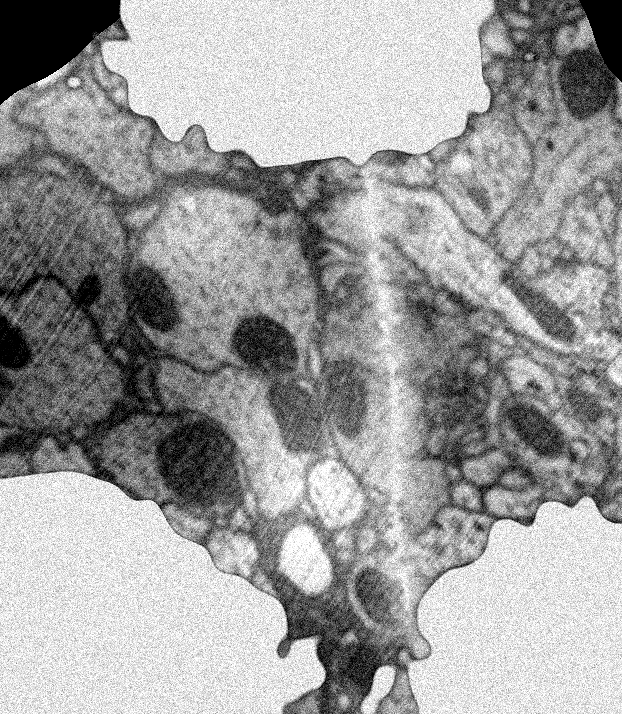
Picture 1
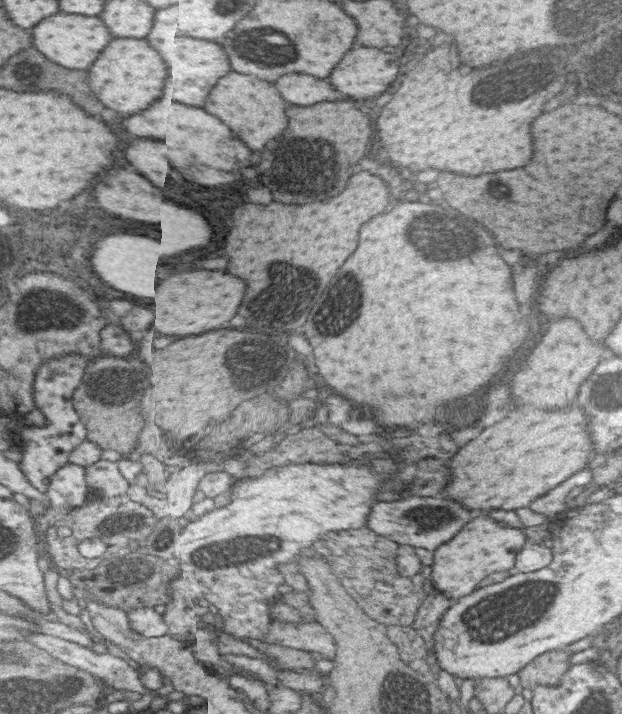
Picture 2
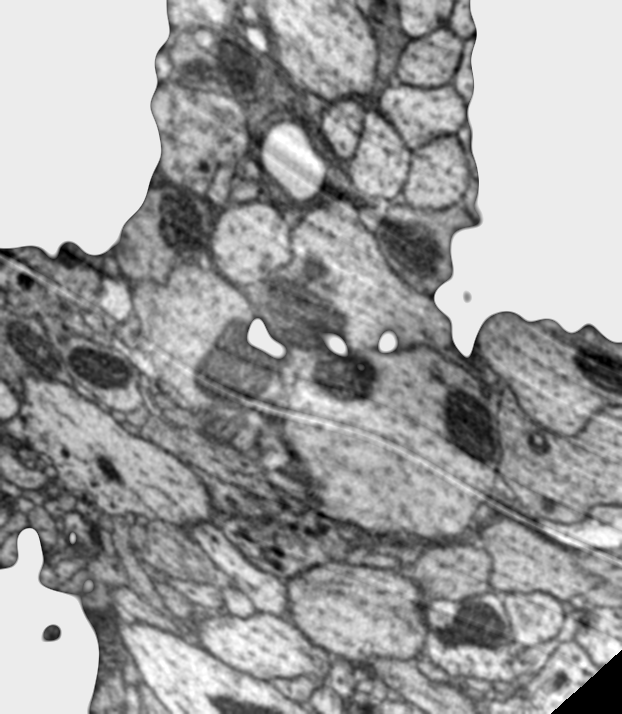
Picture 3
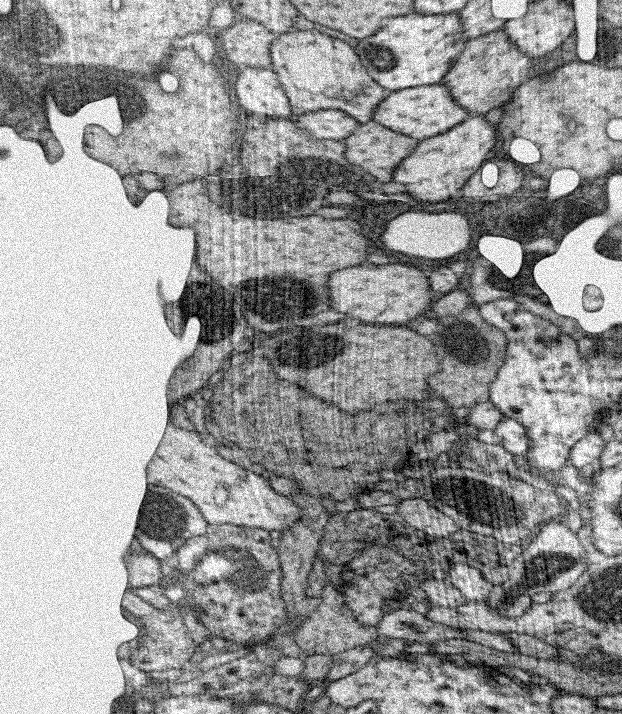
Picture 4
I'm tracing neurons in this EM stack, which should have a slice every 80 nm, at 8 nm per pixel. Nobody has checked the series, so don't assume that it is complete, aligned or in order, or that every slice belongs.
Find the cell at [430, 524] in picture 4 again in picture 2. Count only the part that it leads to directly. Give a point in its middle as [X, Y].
[170, 539]

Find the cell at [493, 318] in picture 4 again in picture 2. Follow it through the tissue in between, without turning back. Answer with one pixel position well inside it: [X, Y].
[43, 450]

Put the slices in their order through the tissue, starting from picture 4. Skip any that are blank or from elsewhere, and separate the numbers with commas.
4, 1, 2, 3

